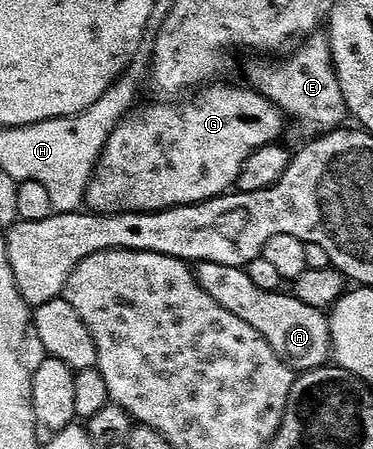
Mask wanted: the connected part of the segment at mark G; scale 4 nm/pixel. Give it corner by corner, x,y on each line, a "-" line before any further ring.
250,86
215,87
196,91
182,102
155,102
159,104
151,104
143,109
140,107
122,120
117,130
113,130
109,142
105,142
105,150
87,187
86,207
95,214
166,212
168,208
204,204
206,200
228,195
239,183
245,158
261,150
261,146
274,144
280,139
285,117
278,106
269,102
269,98

